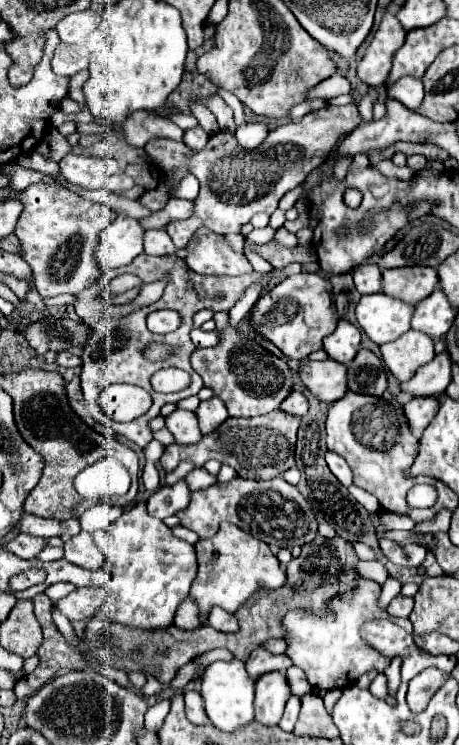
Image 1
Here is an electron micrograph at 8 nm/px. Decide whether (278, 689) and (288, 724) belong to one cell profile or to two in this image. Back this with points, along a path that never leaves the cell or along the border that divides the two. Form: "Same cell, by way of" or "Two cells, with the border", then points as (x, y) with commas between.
Two cells, with the border (278, 725), (280, 723), (280, 720), (282, 719), (285, 710), (285, 705), (289, 700), (289, 695), (291, 694)

